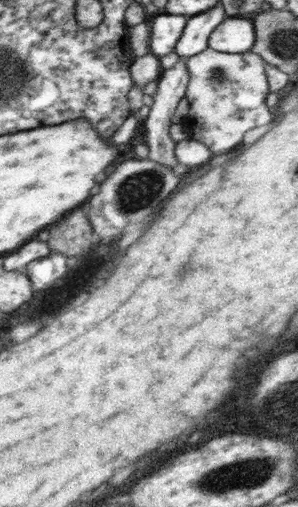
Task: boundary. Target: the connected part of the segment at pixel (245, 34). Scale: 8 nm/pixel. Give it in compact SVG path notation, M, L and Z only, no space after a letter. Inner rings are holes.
M227 17L209 37L209 47L223 53L245 53L253 45L253 25L247 19Z

